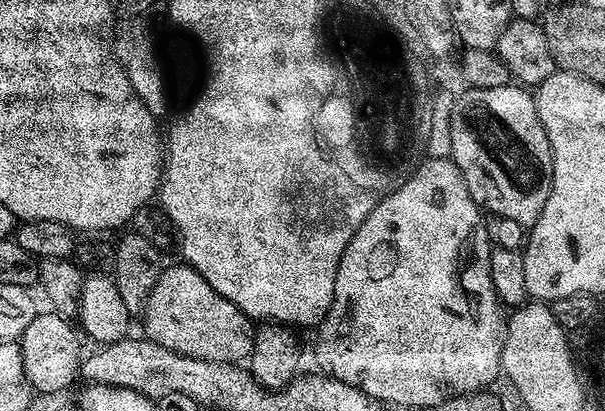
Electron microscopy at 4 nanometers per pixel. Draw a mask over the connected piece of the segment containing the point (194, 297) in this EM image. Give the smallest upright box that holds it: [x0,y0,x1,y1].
[144,262,254,365]

